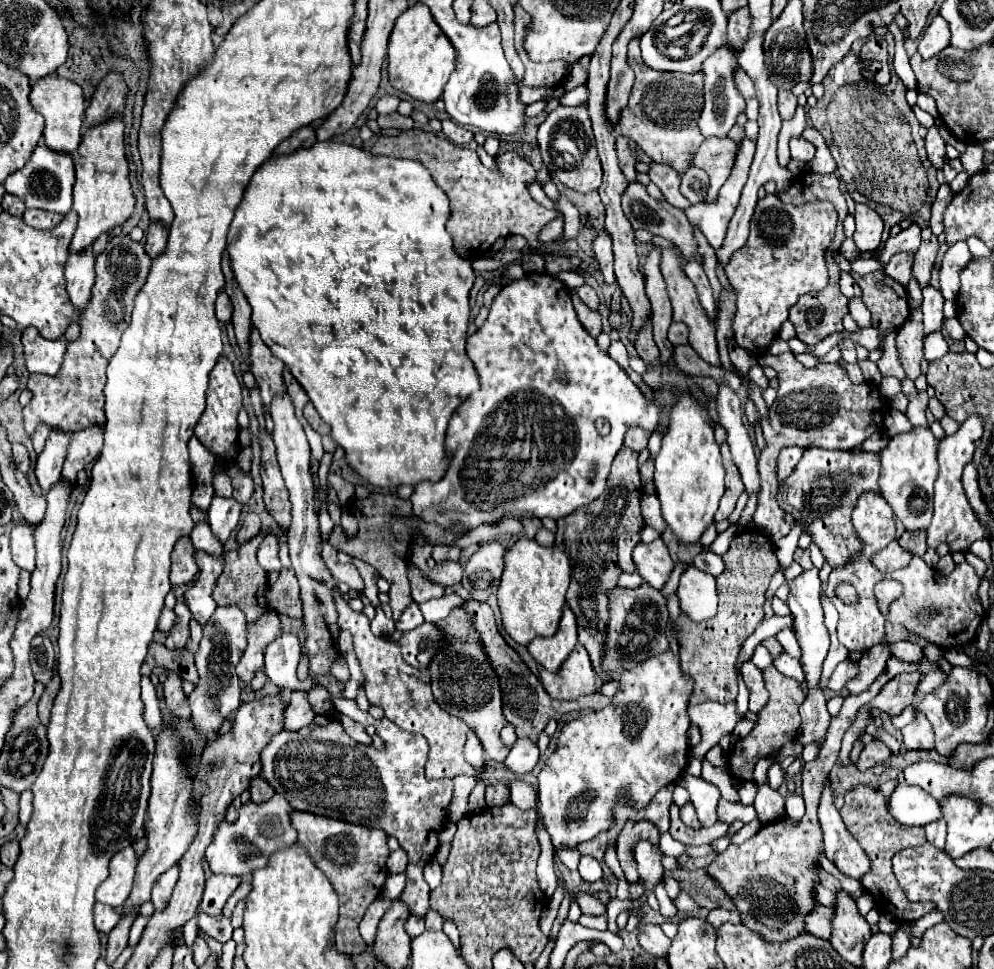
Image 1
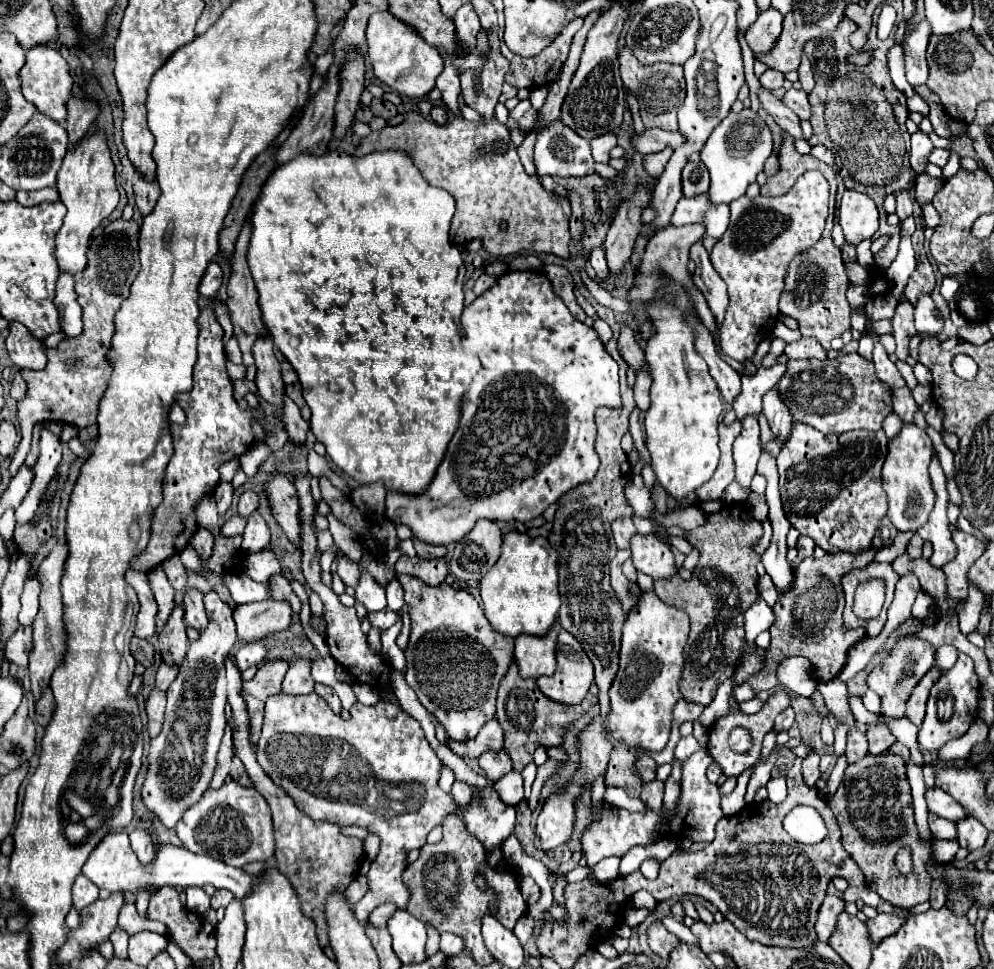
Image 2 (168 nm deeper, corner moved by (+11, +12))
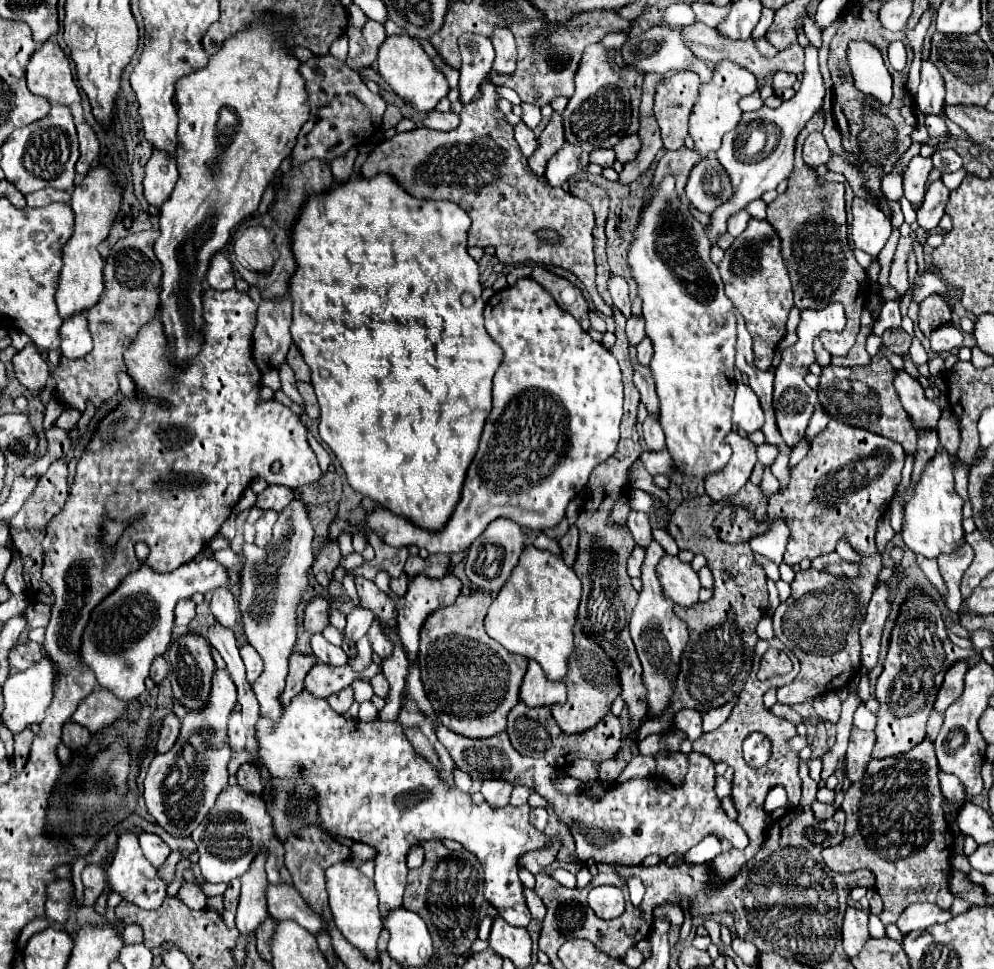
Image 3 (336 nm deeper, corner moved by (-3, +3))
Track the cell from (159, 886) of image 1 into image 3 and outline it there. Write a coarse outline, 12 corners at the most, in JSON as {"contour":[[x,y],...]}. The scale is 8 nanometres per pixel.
{"contour":[[142,833],[144,857],[162,867],[170,847],[156,833]]}

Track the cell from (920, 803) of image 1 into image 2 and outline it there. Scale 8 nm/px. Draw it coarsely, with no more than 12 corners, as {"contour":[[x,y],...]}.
{"contour":[[944,790],[926,792],[928,810],[950,822],[970,814]]}

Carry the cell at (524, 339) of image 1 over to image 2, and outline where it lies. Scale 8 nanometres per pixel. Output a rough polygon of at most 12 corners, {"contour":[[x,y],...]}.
{"contour":[[542,272],[462,312],[482,360],[436,478],[426,544],[592,480],[618,364]]}

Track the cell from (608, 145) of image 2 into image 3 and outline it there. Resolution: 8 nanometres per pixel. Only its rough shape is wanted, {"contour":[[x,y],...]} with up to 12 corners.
{"contour":[[614,149],[590,153],[590,161],[600,167],[612,167]]}

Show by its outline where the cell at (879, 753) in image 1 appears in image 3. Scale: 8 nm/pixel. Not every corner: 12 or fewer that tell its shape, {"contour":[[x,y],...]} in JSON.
{"contour":[[852,727],[848,779],[860,781],[872,759],[874,733]]}

